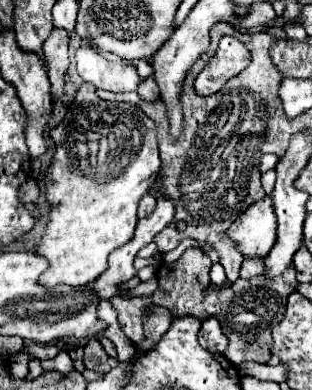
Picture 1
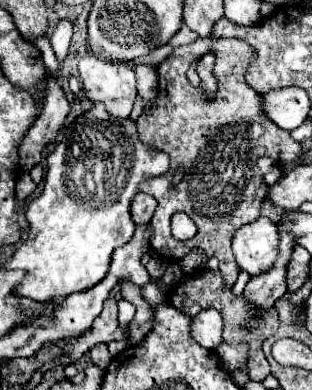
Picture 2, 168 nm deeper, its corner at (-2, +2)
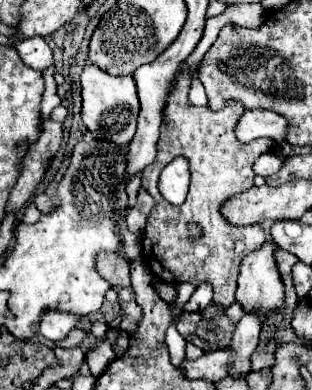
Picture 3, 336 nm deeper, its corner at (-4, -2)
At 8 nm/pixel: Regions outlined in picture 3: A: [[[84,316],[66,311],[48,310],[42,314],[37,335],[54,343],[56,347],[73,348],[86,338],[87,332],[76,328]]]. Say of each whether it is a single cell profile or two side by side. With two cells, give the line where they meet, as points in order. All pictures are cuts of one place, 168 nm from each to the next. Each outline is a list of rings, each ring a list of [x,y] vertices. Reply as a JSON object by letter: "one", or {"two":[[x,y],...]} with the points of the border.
{"A":{"two":[[76,328],[64,338],[53,342]]}}

